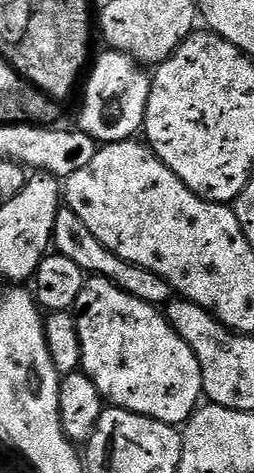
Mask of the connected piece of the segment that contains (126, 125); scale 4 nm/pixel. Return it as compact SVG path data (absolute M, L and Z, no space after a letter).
M105 51L93 57L84 82L83 90L85 84L86 88L77 124L79 131L88 133L100 144L133 139L143 129L151 77L151 73L128 54Z

